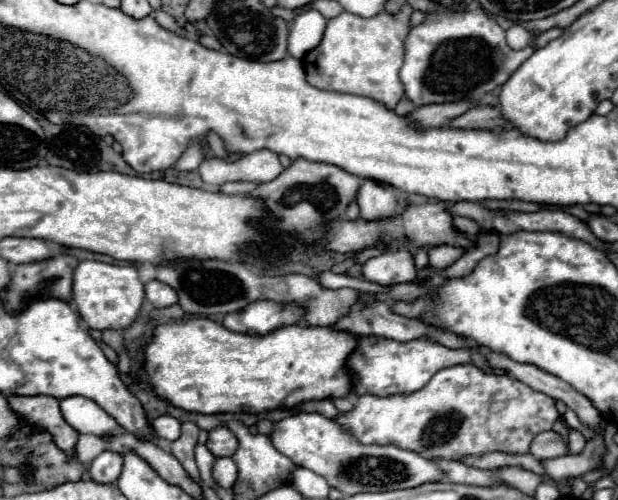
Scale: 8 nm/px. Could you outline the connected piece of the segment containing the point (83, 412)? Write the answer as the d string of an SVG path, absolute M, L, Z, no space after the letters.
M67 396L67 398L61 398L59 402L61 402L61 412L65 420L81 434L105 436L117 428L117 422L89 398Z

